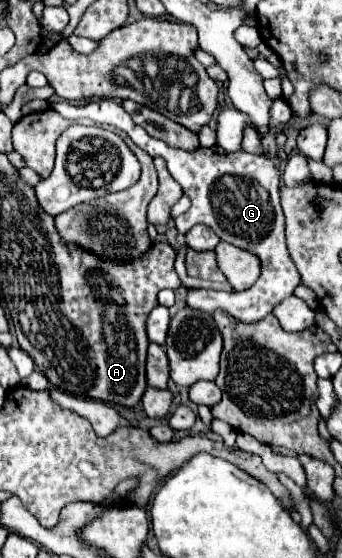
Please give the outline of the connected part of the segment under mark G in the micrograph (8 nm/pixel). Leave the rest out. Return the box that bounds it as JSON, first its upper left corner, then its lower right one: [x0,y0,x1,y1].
[52,100,300,322]

